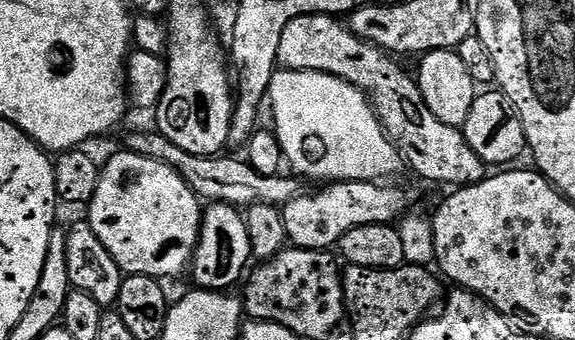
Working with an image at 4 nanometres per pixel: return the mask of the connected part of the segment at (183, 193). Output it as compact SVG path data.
M120 152L106 165L104 162L95 195L87 206L87 223L95 235L99 235L99 243L107 247L122 274L134 273L158 279L177 277L193 264L193 252L197 250L197 240L201 234L203 202L193 194L191 187L187 187L187 183L183 183L183 179L179 179L175 171L171 171L171 167L138 153Z

